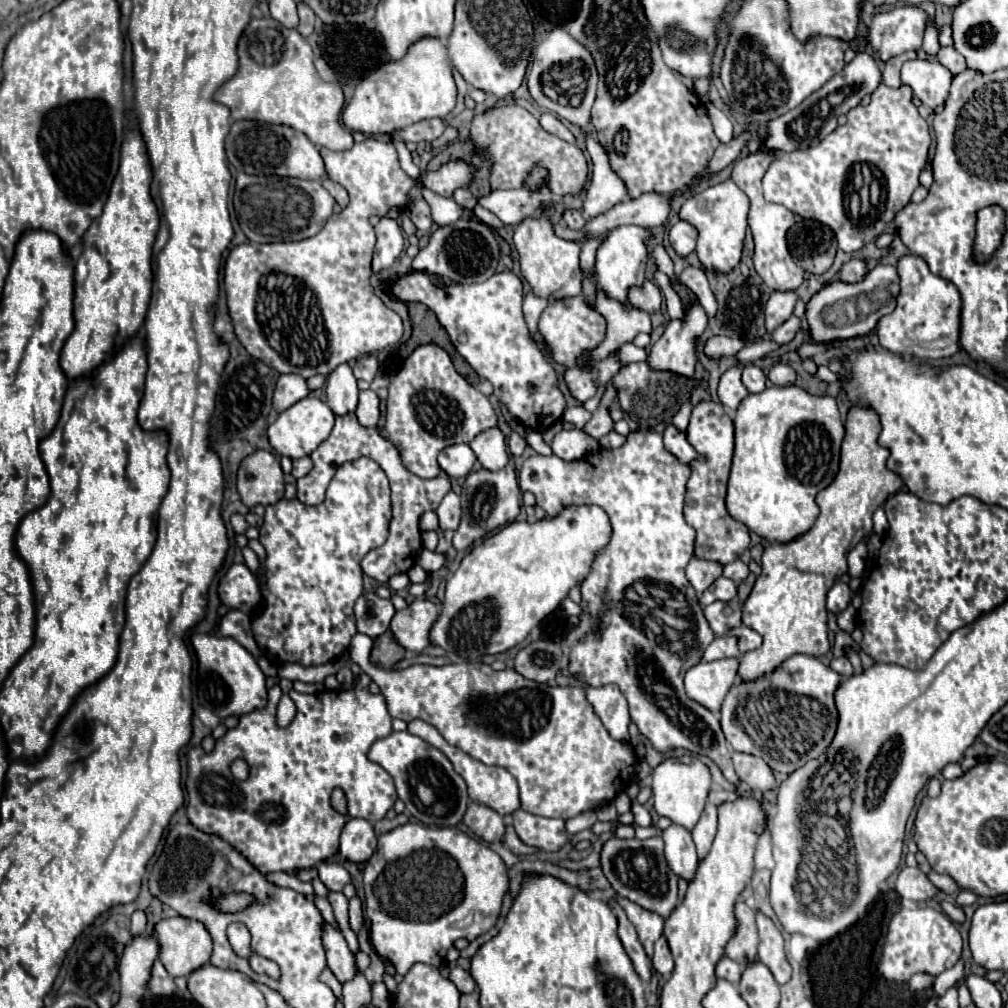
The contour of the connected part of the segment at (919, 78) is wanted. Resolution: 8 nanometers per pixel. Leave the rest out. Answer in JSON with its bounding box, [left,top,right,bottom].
[900,60,952,110]

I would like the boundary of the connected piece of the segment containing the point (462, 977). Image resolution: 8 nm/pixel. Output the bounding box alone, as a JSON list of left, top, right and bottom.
[448,966,476,994]

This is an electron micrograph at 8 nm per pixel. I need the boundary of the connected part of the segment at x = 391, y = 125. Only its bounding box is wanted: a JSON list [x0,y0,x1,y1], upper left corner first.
[342,38,456,134]

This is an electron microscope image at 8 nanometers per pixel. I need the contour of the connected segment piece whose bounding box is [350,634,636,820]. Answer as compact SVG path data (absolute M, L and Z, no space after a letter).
M356 634L352 638L352 644L350 644L350 658L378 684L380 692L386 696L386 702L388 702L388 712L392 718L400 718L404 722L412 722L416 718L424 720L426 724L432 724L448 744L460 748L462 752L466 752L468 756L488 764L488 766L502 766L506 768L516 780L518 780L518 788L520 788L520 802L522 802L522 810L524 812L530 812L530 814L538 814L538 816L548 816L548 818L574 818L586 810L594 810L606 802L610 802L618 792L622 792L632 780L634 780L634 764L636 764L636 754L632 750L632 746L628 742L618 742L614 738L610 738L610 734L606 732L606 728L600 724L600 718L594 714L592 706L588 704L586 700L586 694L584 694L584 688L582 686L566 686L566 688L560 688L560 686L548 686L548 684L538 684L538 682L532 682L532 680L526 680L524 676L520 676L516 670L512 668L506 668L506 670L492 670L488 664L478 664L478 662L468 662L468 664L448 664L448 666L424 666L424 664L416 664L416 666L410 666L406 670L384 670L384 668L378 668L374 664L370 664L370 653L373 647L373 639L365 634Z

